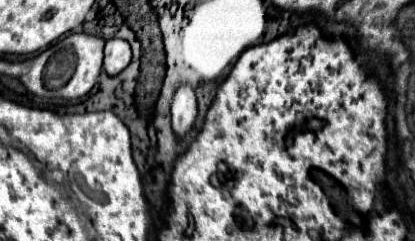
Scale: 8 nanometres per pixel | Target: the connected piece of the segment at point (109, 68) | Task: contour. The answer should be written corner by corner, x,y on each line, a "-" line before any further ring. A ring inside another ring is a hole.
112,38
104,44
104,70
108,76
120,74
132,60
132,50
126,40

